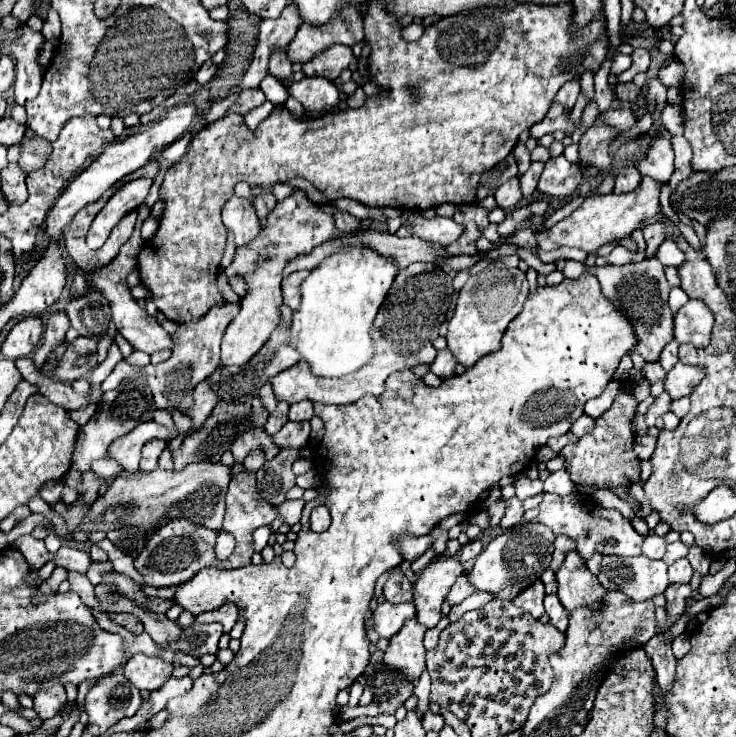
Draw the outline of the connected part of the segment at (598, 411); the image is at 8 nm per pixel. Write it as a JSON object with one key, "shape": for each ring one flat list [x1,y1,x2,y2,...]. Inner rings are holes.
{"shape":[[613,379,613,381,605,387,605,391,603,391,599,397,589,399,589,401,585,403,585,415,593,417,593,419,601,417,601,415,611,407,613,399,615,399,615,397,617,397,617,393,619,393,619,387,621,387,621,383]]}

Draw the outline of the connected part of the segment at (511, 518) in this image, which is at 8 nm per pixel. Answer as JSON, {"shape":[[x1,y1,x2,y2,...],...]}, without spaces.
{"shape":[[517,497,507,499,505,505,507,505,507,507,505,507,505,515,503,515,503,519,499,521,499,527,501,527,501,529,511,529,511,527,515,527,515,525,521,521,523,509,521,509,521,501,519,501]]}

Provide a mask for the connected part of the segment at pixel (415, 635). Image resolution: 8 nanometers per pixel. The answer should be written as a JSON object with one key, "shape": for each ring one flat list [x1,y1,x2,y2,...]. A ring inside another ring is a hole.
{"shape":[[415,617,409,619,405,627,395,637,391,637,383,657,383,665,393,673,401,675,411,685,417,685,419,675,425,671,425,631,427,627,417,623]]}

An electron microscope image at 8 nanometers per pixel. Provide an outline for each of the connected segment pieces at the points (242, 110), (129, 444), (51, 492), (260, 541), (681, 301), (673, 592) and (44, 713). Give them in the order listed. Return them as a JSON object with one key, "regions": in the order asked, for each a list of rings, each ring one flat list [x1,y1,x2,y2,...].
{"regions":[[[245,89,241,95,239,95,239,101,237,101,237,113,239,115,245,115,249,113,251,109,259,107,261,101,265,101,265,95,261,89]],[[145,421,141,425,137,425,137,429,133,429,133,433,127,433,125,437,121,437,119,441,115,441,111,447,109,447,109,457,111,459,117,459,125,471,135,471,139,467,139,459,141,459,141,447,153,439,153,437,159,437,159,439,173,439,173,437,179,437,179,429,167,429,163,427,161,423,157,421]],[[47,483,41,491,41,499,49,505,55,505,61,501,61,489,63,489,63,483]],[[265,525,265,527,259,527,259,529,253,531,253,541,255,541,255,551,257,551,257,553,261,553,261,551,265,549,269,535,271,535,271,531,269,531,267,525]],[[673,287,673,289,671,289,669,305,671,305,671,311,673,311,673,313,677,313,677,309,679,309,679,307,683,307,687,301,689,301,689,297,681,291,681,287]],[[673,583,667,587,665,597,667,597,667,615,669,615,669,625,673,625,681,613,687,607,687,599,693,595,693,587,689,583]],[[55,685,51,689,37,691,33,707,35,707,37,715,41,715,43,719,51,719,53,715,57,715,61,705,65,705,65,703,67,703,67,697,65,697,63,685]]]}

